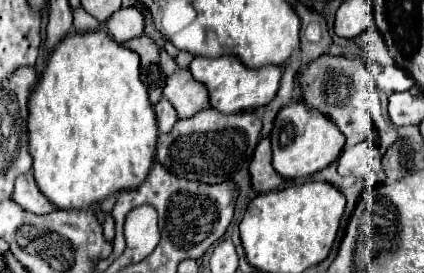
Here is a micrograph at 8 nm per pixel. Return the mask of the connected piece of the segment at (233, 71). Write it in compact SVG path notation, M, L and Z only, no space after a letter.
M226 55L226 57L194 57L194 61L190 63L190 73L194 75L196 81L204 83L210 95L210 105L222 113L234 113L234 111L254 111L258 107L268 105L276 91L278 91L278 83L282 77L280 67L268 65L262 69L248 69L246 65L242 65L234 55Z

